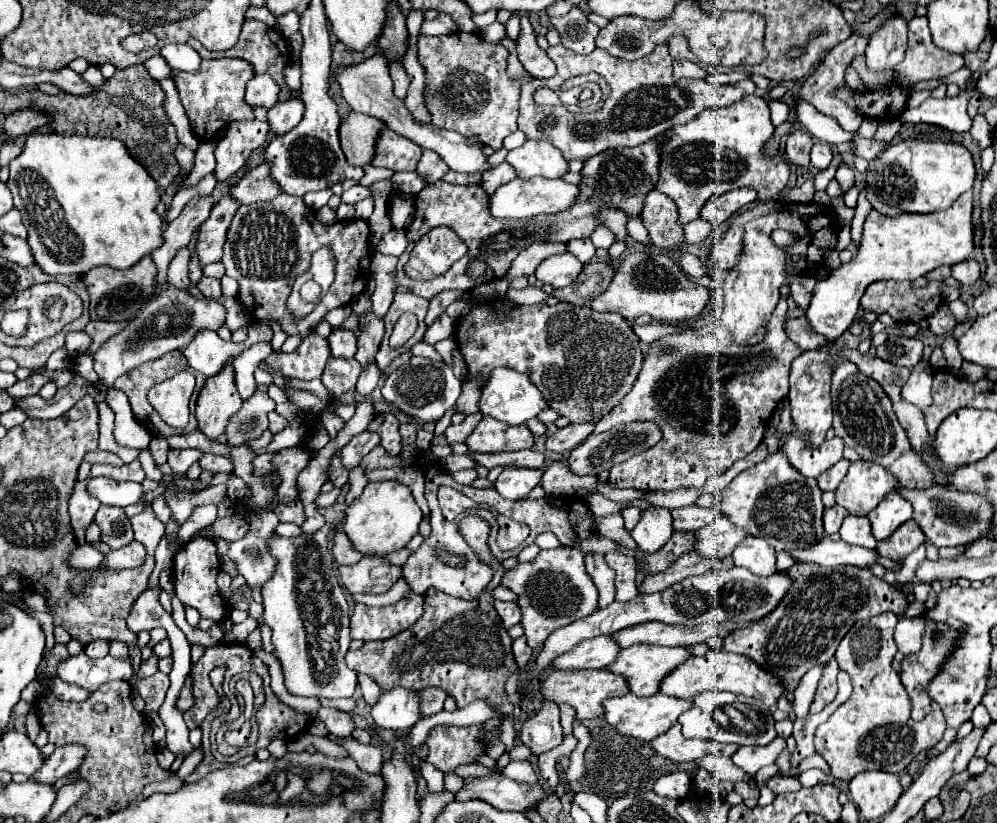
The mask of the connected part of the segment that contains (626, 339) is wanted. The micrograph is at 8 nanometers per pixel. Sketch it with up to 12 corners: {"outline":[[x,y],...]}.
{"outline":[[490,303],[456,325],[468,377],[526,371],[570,423],[610,413],[644,355],[618,313]]}

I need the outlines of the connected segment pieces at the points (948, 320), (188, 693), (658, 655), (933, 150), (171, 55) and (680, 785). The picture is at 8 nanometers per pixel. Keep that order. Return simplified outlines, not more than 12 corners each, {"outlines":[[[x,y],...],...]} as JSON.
{"outlines":[[[944,303],[928,319],[934,335],[946,335],[956,325]],[[188,675],[178,699],[176,709],[188,711],[194,703],[192,675]],[[632,645],[608,669],[634,695],[660,691],[662,679],[692,655],[686,647]],[[898,141],[870,161],[884,215],[948,209],[974,187],[964,145]],[[166,45],[160,55],[174,71],[194,71],[200,55],[190,45]],[[686,771],[662,775],[654,783],[660,797],[684,799],[692,789]]]}

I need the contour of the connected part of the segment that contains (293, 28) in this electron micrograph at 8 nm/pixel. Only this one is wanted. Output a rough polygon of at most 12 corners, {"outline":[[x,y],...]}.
{"outline":[[294,11],[276,17],[284,37],[300,31],[300,15]]}

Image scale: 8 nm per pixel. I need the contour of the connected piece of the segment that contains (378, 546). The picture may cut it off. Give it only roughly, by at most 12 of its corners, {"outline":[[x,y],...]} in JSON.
{"outline":[[368,483],[344,531],[362,555],[402,549],[422,511],[410,487]]}

